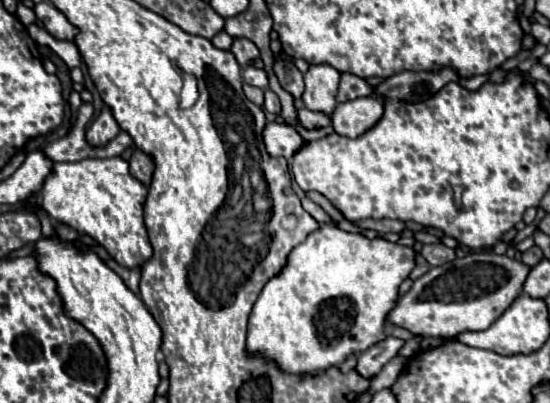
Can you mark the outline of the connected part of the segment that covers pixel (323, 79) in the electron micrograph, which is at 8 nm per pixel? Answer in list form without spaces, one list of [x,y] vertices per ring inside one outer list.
[[[328,64],[310,66],[310,70],[304,74],[306,90],[302,94],[302,102],[308,110],[322,112],[330,116],[336,108],[336,92],[338,92],[338,80],[340,72],[334,70]]]

